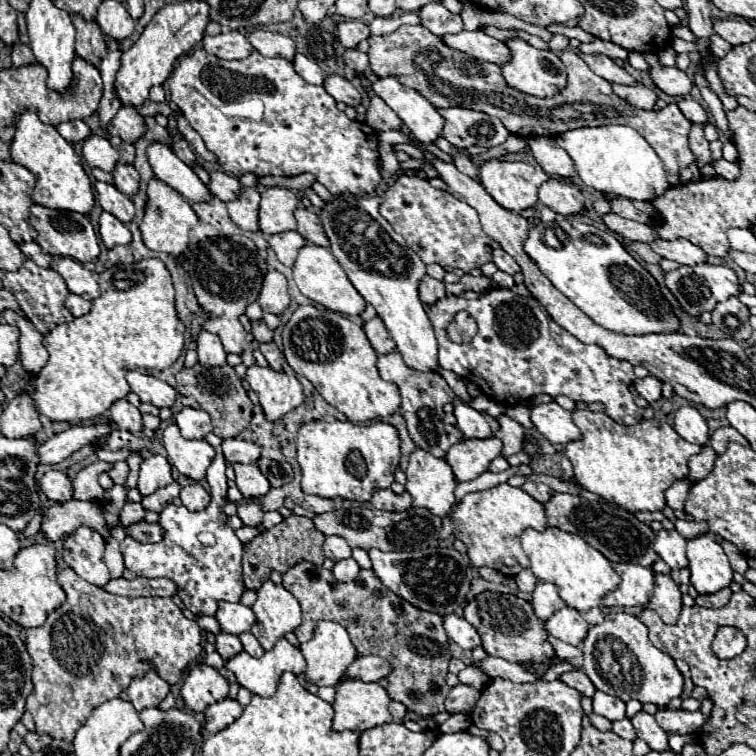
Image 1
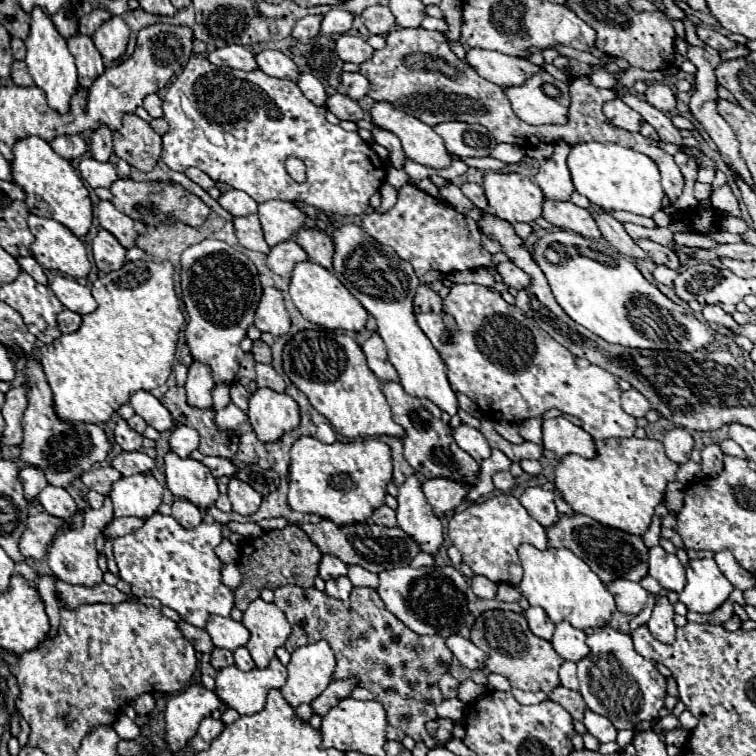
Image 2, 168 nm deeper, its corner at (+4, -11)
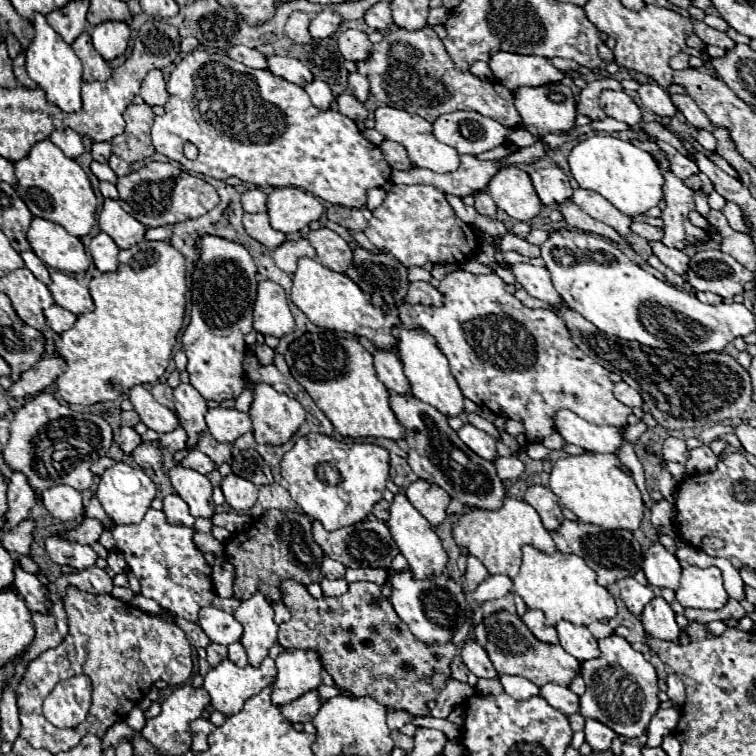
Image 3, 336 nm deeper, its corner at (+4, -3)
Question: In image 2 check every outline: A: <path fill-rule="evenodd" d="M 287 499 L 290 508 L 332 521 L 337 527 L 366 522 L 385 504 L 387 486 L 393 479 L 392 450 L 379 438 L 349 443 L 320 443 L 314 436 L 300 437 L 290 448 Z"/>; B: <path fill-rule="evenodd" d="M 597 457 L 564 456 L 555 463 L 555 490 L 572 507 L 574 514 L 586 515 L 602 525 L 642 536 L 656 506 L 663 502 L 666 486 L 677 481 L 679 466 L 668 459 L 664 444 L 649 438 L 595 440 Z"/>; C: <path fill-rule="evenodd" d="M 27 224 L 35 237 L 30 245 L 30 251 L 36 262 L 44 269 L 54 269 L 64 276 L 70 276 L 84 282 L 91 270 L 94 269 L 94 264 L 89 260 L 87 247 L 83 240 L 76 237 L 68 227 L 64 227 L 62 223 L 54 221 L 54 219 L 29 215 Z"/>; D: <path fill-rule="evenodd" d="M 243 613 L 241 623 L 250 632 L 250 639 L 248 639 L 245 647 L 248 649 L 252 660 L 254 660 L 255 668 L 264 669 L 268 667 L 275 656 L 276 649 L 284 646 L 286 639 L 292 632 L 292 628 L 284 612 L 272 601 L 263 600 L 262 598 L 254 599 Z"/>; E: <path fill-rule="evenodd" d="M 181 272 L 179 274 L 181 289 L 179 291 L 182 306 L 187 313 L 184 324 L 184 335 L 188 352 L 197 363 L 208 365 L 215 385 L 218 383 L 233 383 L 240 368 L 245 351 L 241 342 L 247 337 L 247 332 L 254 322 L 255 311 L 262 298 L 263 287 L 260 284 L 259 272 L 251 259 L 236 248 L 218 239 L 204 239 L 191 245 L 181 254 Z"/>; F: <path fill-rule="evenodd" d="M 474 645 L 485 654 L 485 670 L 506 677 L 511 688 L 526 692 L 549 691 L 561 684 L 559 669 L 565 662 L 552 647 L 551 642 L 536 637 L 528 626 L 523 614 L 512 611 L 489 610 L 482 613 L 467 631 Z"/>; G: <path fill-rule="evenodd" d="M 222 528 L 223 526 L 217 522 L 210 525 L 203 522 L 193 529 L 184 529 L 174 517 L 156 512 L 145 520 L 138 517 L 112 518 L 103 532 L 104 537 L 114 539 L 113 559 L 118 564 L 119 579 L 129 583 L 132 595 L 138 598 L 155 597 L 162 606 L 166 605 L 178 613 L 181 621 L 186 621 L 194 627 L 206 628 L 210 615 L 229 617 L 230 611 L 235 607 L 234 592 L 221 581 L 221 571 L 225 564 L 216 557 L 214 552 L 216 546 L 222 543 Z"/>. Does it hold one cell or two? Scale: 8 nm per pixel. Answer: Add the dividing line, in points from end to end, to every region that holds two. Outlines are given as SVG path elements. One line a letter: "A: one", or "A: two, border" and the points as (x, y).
A: one
B: one
C: one
D: one
E: one
F: one
G: two, border (144, 520), (138, 528), (114, 539)

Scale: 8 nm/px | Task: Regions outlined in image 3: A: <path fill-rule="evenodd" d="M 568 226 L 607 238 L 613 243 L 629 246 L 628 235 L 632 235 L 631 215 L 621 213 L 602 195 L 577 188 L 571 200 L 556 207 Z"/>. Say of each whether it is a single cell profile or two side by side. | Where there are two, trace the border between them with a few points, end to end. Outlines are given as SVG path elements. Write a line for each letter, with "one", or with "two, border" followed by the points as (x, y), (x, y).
A: two, border (571, 200), (593, 218), (609, 224), (626, 238)

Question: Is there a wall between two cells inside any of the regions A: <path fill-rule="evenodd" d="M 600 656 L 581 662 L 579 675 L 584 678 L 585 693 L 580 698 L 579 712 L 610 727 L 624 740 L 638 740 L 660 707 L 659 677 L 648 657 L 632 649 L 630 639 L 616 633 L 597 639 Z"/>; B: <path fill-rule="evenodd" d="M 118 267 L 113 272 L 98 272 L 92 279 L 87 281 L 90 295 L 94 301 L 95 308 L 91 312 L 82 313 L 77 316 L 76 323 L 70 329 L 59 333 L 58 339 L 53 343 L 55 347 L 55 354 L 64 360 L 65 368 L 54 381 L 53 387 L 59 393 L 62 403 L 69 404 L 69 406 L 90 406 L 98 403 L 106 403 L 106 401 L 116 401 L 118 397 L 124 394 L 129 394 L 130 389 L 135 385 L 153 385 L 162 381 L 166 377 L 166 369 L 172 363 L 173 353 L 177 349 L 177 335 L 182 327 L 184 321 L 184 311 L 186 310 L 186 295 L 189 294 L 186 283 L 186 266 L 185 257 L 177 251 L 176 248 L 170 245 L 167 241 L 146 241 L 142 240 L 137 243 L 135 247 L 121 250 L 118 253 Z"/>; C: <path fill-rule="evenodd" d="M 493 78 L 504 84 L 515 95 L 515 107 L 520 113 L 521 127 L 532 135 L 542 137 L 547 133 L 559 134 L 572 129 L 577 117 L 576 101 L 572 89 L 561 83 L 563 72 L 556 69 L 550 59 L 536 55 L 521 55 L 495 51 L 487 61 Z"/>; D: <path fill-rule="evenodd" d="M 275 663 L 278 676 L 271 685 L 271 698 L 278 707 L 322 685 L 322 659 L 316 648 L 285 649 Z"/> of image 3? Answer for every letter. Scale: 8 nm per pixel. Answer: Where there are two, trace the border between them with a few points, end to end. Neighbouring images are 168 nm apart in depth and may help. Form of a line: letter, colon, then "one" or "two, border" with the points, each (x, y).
A: one
B: one
C: two, border (560, 81), (545, 82), (534, 86), (521, 85), (513, 92)
D: one

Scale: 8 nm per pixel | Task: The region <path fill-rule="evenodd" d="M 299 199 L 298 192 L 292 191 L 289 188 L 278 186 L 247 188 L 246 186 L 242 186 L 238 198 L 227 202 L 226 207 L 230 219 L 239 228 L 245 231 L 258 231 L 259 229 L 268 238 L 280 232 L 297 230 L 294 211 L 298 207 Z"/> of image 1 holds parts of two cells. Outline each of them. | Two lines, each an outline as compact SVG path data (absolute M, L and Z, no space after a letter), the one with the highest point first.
M242 186L236 200L226 203L230 219L242 230L258 231L260 188Z
M274 186L261 187L259 193L258 226L266 238L280 232L297 230L294 211L300 199L298 192Z

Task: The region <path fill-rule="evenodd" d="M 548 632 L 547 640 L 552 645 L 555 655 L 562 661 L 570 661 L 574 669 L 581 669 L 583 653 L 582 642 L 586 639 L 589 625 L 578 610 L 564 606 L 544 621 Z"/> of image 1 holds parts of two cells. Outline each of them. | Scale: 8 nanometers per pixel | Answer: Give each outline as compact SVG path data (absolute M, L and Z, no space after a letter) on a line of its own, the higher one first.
M568 605L557 610L548 620L545 620L544 627L548 635L555 636L557 640L577 647L581 647L589 630L589 625L585 622L583 614Z
M547 636L549 644L552 645L555 655L559 656L562 661L570 661L574 665L574 669L581 669L583 662L583 653L581 647L572 646L568 643L557 640L555 636Z

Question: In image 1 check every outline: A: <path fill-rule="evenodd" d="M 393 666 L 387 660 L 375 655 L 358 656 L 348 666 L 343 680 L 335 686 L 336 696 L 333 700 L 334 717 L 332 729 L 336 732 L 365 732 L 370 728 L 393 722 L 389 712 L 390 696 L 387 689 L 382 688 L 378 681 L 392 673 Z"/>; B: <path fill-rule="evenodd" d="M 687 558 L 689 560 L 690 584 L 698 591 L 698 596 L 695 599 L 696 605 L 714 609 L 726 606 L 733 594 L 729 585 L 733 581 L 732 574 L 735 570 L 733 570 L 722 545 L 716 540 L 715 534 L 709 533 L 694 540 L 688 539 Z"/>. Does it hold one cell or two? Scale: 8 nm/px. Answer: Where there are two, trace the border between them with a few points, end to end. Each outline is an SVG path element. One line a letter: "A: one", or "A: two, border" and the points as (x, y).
A: two, border (343, 679), (355, 677), (365, 681), (377, 682)
B: two, border (728, 587), (722, 587), (712, 593), (700, 593), (698, 595)

